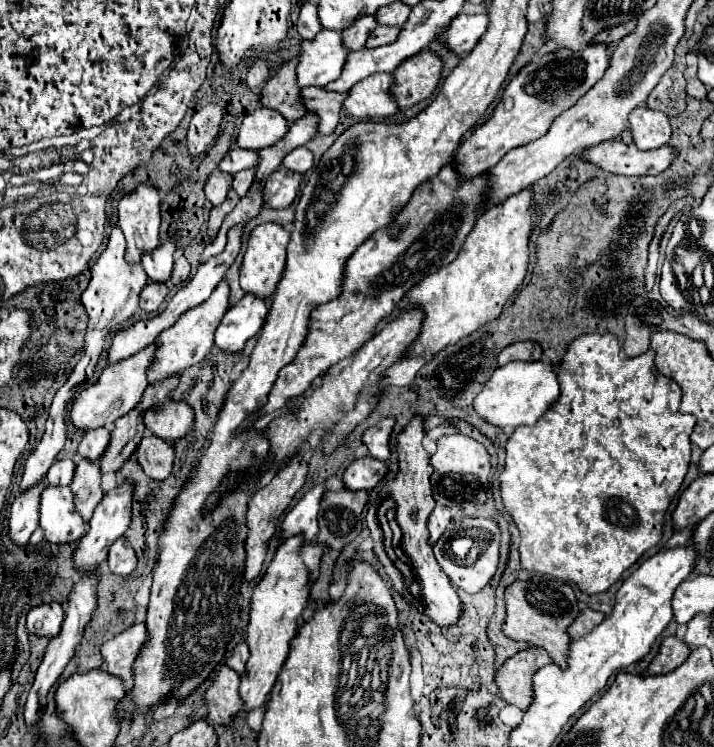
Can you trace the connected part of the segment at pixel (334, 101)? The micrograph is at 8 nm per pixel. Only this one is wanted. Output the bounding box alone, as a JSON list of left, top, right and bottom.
[300,87,344,135]

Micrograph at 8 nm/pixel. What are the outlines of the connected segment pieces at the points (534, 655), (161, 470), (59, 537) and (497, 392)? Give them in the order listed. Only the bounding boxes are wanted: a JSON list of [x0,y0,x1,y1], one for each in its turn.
[[496,647,552,709],[134,435,174,481],[40,485,86,543],[472,363,560,429]]

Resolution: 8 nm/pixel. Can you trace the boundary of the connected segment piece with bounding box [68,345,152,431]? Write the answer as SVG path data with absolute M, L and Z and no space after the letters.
M152 345L116 363L116 367L104 369L96 383L82 389L74 397L74 403L68 411L68 423L78 431L88 431L92 427L114 423L118 417L126 415L132 407L136 407L136 403L140 401L140 393L144 393L144 389L148 387L148 383L144 383L144 367L148 367L148 355L152 355Z

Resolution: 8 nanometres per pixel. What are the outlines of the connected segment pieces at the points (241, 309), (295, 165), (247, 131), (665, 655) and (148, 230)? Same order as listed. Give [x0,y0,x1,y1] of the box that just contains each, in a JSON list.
[[216,295,268,351],[282,147,312,175],[236,107,290,151],[648,637,690,675],[118,183,160,263]]

